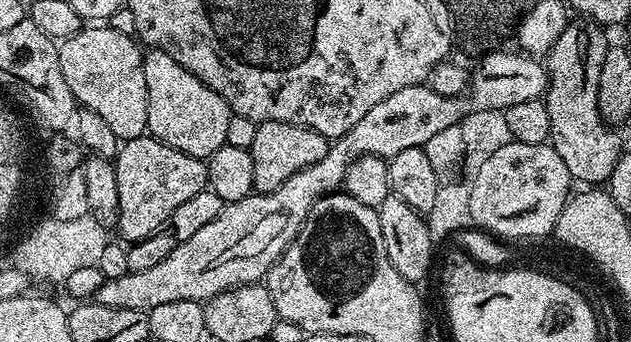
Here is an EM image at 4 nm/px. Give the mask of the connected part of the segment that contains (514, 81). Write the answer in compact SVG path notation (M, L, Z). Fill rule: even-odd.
M506 48L499 52L482 55L480 62L483 63L476 68L475 74L473 70L469 78L471 105L467 105L466 97L439 95L426 84L401 88L401 92L393 92L393 96L385 96L385 100L381 100L381 104L376 104L370 112L365 112L365 116L361 116L361 120L357 120L357 124L353 124L349 132L334 139L328 145L327 155L317 160L317 164L289 176L289 180L285 180L285 184L281 184L281 188L273 192L264 194L253 192L245 200L226 203L217 216L217 220L205 224L205 228L189 236L189 240L176 242L173 252L169 252L169 256L165 256L165 260L161 260L153 268L141 272L130 270L125 276L103 279L101 288L97 288L94 301L100 302L105 308L133 308L133 312L146 312L161 304L169 304L172 300L193 300L206 303L207 299L231 290L234 286L249 286L266 279L272 264L279 259L286 246L297 236L307 210L313 208L313 204L319 198L336 193L343 186L343 177L347 169L363 155L371 154L374 158L389 160L397 156L397 152L405 152L405 148L426 147L427 142L433 140L433 136L458 127L464 115L467 114L469 106L472 111L491 110L495 106L504 106L508 110L513 108L513 104L543 98L547 93L547 70L544 63L538 57L528 53L510 54L510 52L511 50Z

